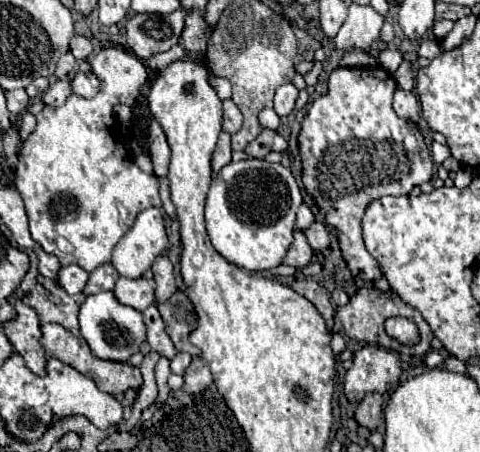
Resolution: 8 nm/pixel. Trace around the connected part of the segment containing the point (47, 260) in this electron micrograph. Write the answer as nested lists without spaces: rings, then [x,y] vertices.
[[[35,246],[35,252],[37,252],[37,256],[39,256],[39,274],[57,282],[57,272],[59,272],[59,268],[61,268],[59,260],[57,260],[55,256],[47,254],[45,250],[41,250],[39,246]]]

